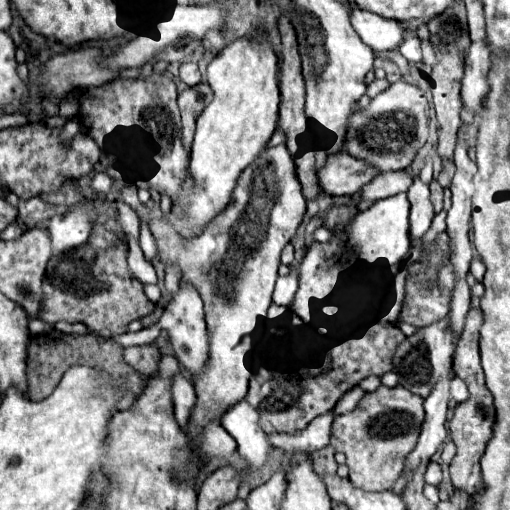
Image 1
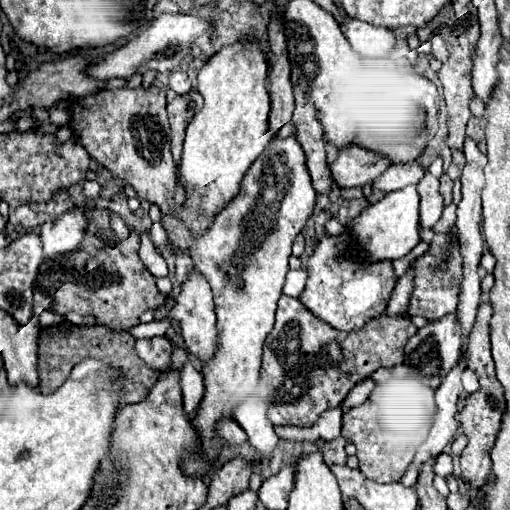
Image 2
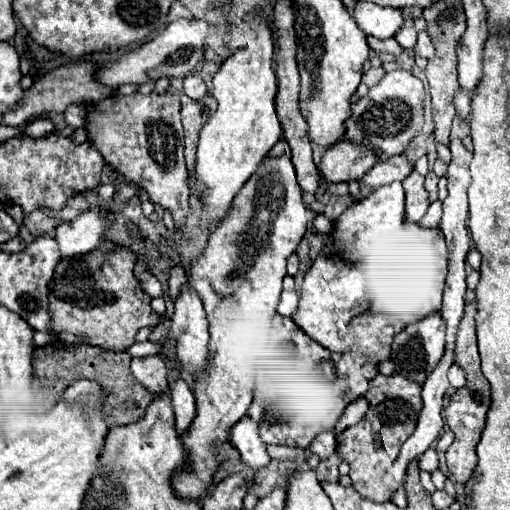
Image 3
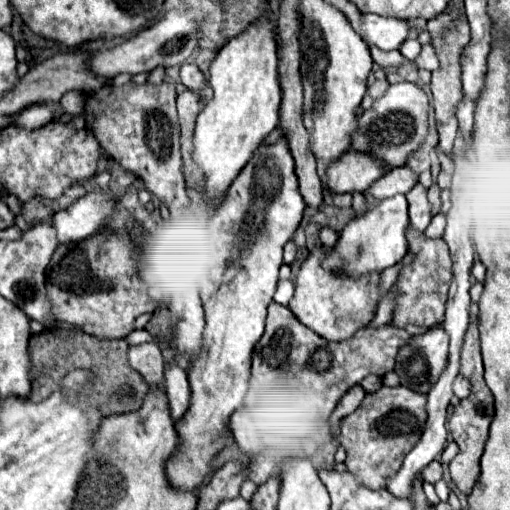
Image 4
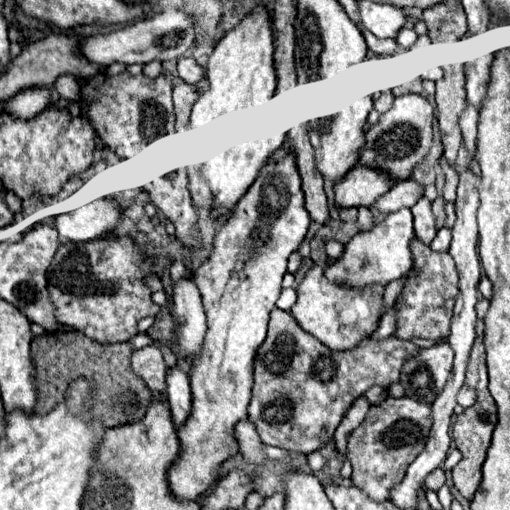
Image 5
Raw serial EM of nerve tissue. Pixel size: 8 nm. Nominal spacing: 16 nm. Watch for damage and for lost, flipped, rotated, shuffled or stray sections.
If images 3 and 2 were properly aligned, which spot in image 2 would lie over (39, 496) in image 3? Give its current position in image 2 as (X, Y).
(45, 476)

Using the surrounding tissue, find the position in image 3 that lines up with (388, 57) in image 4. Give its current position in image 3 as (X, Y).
(384, 45)

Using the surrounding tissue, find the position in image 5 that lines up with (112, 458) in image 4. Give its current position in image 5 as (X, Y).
(117, 470)

